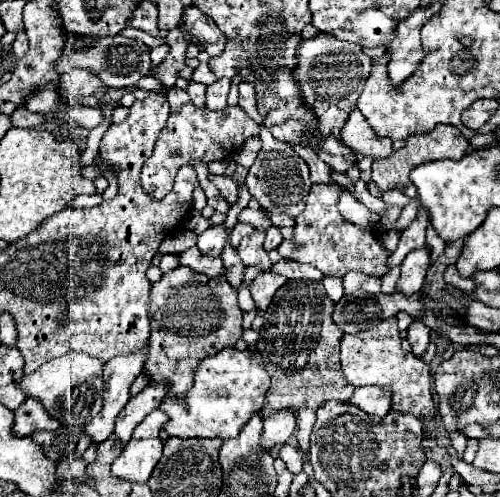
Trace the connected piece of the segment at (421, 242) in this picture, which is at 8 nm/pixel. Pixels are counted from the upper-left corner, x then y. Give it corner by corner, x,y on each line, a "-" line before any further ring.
419,208
417,220
415,220
407,230
401,232
399,246
397,246
397,250
395,250
395,252
389,256
389,260
387,260
387,266
389,266
389,268
399,266
399,264
403,262
403,258
405,258
411,250
425,246
425,228
427,228
427,224
429,224
429,216
427,216
427,212
425,212
423,208

